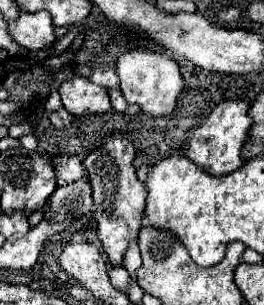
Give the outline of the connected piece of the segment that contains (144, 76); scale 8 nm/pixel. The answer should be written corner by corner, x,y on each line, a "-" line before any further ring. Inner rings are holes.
131,47
123,51
117,59
117,73
121,79
121,93
127,103
137,103
145,113
155,117
169,115
175,107
179,93
185,87
177,61
149,47

